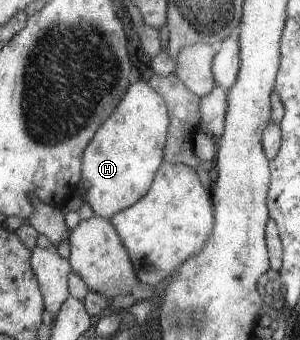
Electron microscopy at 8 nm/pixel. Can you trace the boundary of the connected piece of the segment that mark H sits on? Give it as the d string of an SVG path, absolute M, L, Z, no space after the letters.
M142 80L129 87L122 105L118 105L118 109L114 111L114 117L110 117L110 121L102 124L90 143L90 149L86 149L80 191L94 213L110 220L122 210L136 205L150 191L157 177L157 171L165 162L165 145L170 122L169 105L161 93Z

